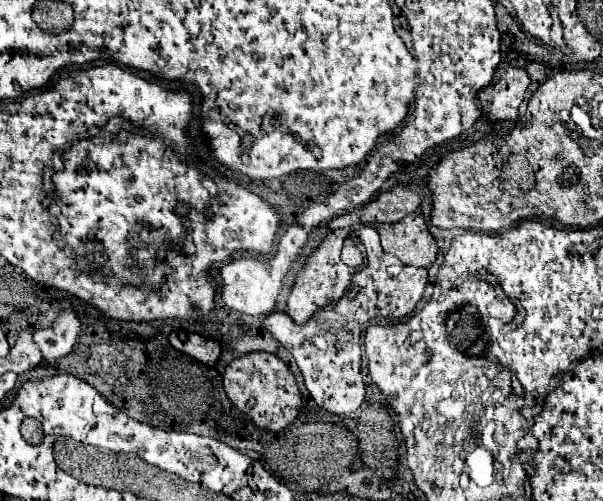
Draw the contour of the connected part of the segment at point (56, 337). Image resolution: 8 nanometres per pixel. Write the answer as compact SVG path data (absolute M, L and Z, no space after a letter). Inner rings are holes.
M62 312L52 328L36 331L33 340L42 352L42 362L54 364L60 358L64 358L72 350L78 332L80 332L80 322L70 312Z

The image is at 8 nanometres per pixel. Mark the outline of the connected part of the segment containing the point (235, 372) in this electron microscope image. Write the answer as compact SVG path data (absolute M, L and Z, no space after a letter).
M252 352L242 358L236 358L226 366L224 372L224 390L230 402L252 420L256 428L262 430L282 430L290 426L302 408L302 394L294 380L290 368L274 354Z

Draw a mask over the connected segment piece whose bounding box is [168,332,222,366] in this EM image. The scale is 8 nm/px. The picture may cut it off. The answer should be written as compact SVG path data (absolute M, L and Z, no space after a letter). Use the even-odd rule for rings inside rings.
M172 332L168 340L170 340L170 344L172 344L176 350L180 350L180 352L192 356L192 358L196 358L198 362L202 362L202 364L206 364L206 366L214 366L214 364L220 360L222 346L220 346L216 340L204 338L204 336L194 334L194 332L188 332L184 340L182 340L176 332Z

